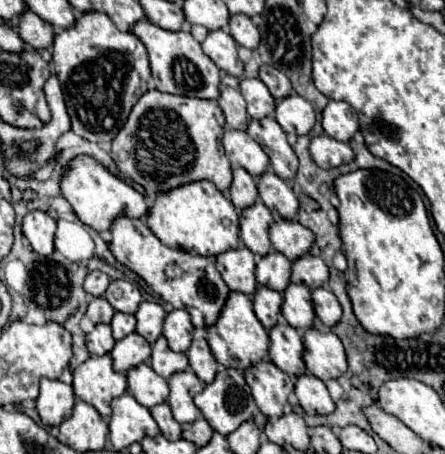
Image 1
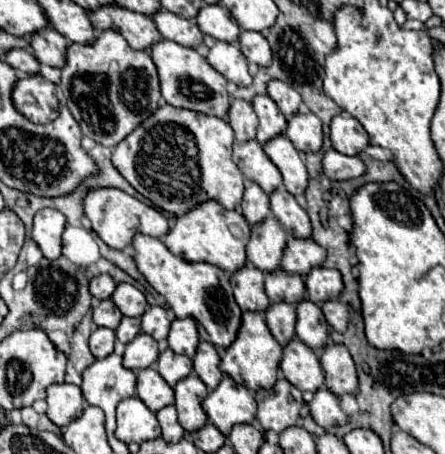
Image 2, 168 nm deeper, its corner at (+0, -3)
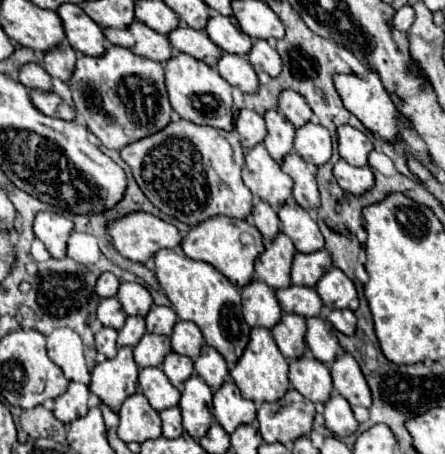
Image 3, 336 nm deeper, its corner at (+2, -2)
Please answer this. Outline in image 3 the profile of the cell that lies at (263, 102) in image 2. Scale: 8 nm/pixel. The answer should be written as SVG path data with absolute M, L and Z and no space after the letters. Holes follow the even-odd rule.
M275 109L265 111L263 115L265 125L267 125L267 137L265 137L265 147L269 155L281 163L281 159L293 151L293 137L295 137L295 127Z

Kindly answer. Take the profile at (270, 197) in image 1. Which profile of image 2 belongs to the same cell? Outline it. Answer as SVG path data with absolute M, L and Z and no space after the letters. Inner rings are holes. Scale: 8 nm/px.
M279 186L269 198L271 212L285 232L295 238L311 238L311 220L307 212L297 204L297 200L285 190L285 186Z

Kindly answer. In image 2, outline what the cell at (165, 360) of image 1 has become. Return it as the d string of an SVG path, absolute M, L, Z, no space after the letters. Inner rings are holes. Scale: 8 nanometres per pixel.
M169 348L163 350L159 354L159 360L157 360L157 372L165 378L165 382L173 388L181 378L189 376L191 370L193 370L193 362L187 358L187 356L181 356L181 354L175 354L171 352Z

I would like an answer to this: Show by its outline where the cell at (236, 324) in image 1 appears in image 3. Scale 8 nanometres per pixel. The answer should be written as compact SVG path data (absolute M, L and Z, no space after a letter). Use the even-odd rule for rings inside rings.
M253 327L249 335L249 343L243 351L243 355L237 359L233 369L229 371L233 377L235 385L239 387L241 395L249 401L263 403L263 401L277 401L285 395L289 389L289 379L287 379L287 359L281 355L277 343L273 343L273 337L269 335L267 329L263 327Z

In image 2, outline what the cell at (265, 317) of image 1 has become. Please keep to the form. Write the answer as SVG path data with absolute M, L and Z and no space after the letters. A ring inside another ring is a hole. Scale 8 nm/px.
M287 302L271 304L265 312L265 320L267 320L267 326L269 326L271 334L275 336L275 340L281 346L287 346L295 338L297 312L295 312L293 304L287 304Z

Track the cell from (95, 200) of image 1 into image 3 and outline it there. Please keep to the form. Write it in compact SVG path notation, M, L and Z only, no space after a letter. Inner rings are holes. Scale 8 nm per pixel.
M131 211L107 223L107 233L123 257L139 263L151 259L157 249L175 249L181 243L175 225L145 211Z

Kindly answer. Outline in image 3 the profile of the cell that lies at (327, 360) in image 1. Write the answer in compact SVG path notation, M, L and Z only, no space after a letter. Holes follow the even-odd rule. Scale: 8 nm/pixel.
M341 353L331 365L331 377L333 377L333 387L339 395L343 395L351 405L371 405L371 391L367 387L367 381L349 353Z

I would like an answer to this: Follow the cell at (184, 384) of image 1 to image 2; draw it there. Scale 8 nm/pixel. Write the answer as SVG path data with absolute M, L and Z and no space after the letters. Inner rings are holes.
M193 372L175 386L175 408L179 412L179 424L185 428L185 432L193 434L207 424L209 418L201 408L207 394L207 386Z

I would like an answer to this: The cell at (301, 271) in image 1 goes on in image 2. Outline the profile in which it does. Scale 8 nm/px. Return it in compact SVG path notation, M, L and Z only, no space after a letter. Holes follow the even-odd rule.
M313 268L305 276L305 286L307 286L307 298L315 304L335 300L339 298L343 290L343 278L339 270L329 270L329 268Z

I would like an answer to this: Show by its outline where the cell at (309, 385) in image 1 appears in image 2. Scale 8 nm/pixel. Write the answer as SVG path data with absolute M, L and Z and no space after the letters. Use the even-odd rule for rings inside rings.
M325 386L319 392L315 392L309 408L311 408L313 420L323 428L345 426L349 420L347 414L339 408L339 398L333 392L327 392Z

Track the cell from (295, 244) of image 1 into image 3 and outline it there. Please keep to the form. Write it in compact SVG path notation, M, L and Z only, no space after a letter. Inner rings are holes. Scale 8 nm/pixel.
M325 249L313 253L295 253L291 267L291 281L297 285L315 287L317 279L331 269L331 255Z

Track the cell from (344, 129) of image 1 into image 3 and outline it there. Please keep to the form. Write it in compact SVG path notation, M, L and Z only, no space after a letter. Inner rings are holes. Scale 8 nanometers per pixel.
M351 125L337 127L337 145L339 145L339 155L349 165L357 165L357 167L367 165L367 155L373 149L371 139Z

